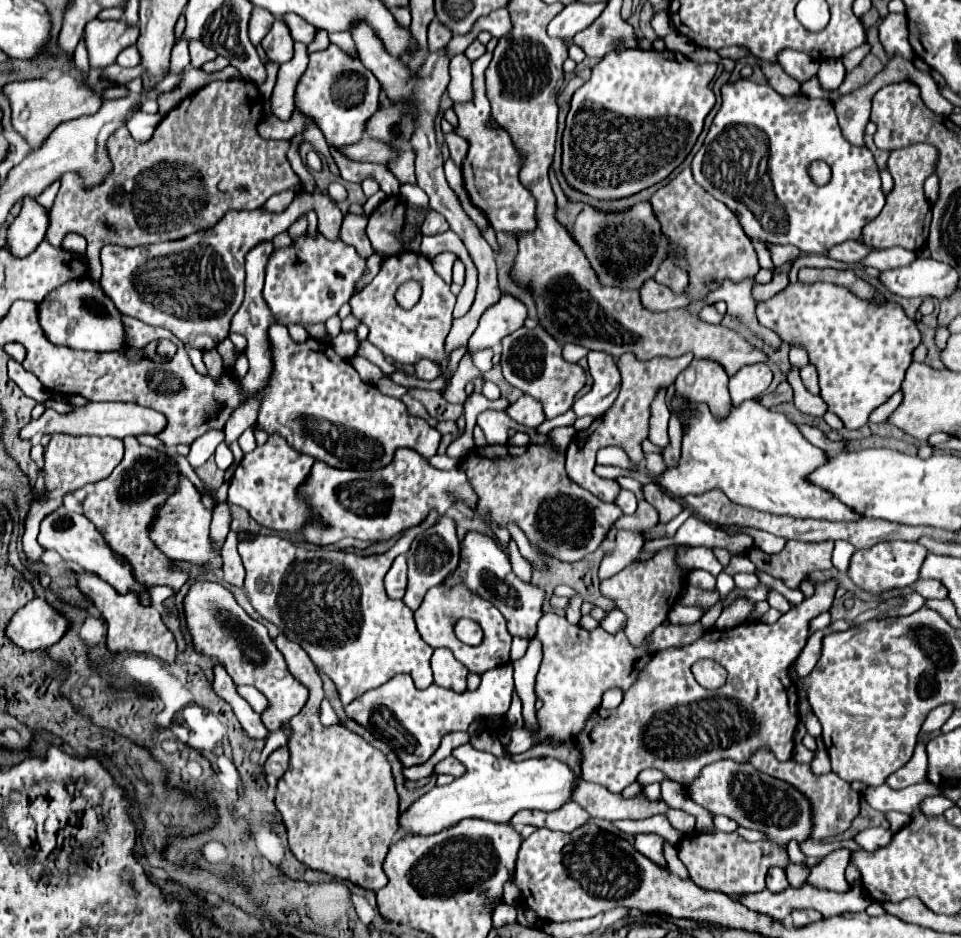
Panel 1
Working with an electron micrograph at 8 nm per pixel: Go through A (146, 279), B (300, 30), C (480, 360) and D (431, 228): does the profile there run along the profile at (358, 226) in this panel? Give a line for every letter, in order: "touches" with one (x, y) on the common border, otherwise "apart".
A: touches (340, 226)
B: apart
C: apart
D: apart

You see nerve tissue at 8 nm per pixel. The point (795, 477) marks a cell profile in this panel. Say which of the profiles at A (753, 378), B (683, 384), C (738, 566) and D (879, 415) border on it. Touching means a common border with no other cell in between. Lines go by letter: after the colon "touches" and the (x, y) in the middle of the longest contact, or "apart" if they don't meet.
A: touches (743, 402)
B: touches (711, 413)
C: apart
D: apart

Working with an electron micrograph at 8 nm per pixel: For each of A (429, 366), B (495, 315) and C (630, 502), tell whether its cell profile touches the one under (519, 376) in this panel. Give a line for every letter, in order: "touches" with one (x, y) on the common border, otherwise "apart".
A: apart
B: touches (509, 334)
C: apart

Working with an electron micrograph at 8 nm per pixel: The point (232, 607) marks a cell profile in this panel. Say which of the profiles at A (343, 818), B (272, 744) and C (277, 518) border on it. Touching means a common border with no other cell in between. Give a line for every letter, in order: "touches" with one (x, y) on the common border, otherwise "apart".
A: touches (295, 678)
B: touches (279, 728)
C: apart

